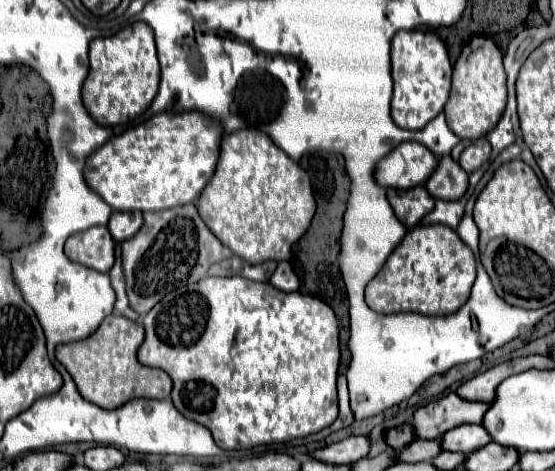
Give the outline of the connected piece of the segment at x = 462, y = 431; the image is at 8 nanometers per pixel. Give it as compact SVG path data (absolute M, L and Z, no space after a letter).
M461 424L443 436L445 450L449 452L465 452L471 454L485 444L489 444L493 438L481 424Z

